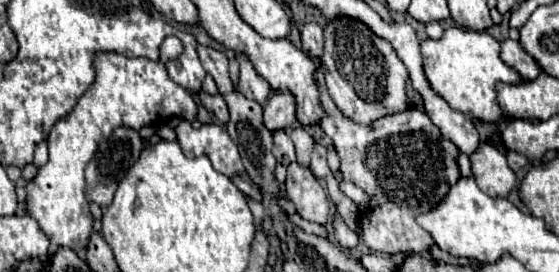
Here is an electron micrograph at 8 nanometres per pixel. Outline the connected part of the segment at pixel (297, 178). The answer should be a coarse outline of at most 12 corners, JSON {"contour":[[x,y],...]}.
{"contour":[[299,163],[287,167],[285,195],[303,219],[329,221],[323,185]]}

